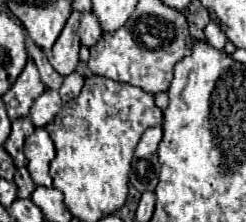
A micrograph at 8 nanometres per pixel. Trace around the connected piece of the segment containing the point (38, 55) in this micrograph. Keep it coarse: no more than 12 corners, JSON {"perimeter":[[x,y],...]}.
{"perimeter":[[27,39],[41,81],[49,89],[59,89],[63,77],[51,67],[43,49]]}

